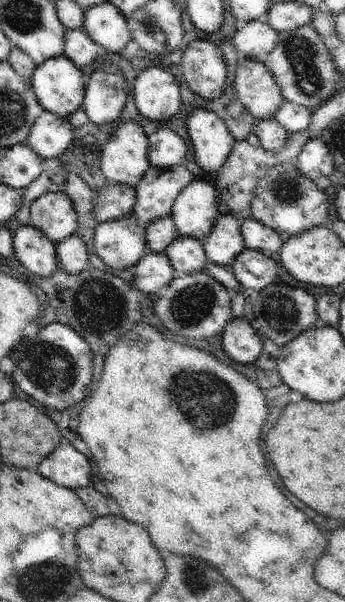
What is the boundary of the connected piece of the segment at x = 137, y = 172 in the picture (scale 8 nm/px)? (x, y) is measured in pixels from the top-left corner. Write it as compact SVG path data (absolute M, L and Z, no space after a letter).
M136 121L122 123L112 133L101 153L101 171L108 184L138 186L151 167L148 137Z

